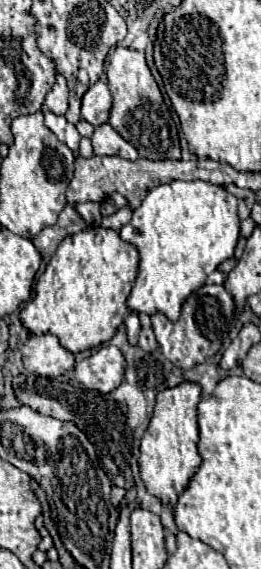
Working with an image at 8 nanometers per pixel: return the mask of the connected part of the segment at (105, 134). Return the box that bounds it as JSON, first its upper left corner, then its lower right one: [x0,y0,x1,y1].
[92,124,136,160]

